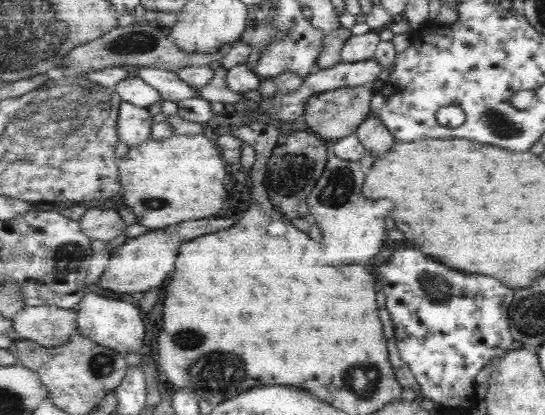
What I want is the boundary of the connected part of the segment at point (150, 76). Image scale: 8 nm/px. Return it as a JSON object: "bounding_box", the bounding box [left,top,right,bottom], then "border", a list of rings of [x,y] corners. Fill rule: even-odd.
{"bounding_box":[135,66,199,101],"border":[[[136,66],[135,77],[157,89],[163,101],[181,101],[196,96],[199,87],[189,85],[179,79],[177,71],[160,70],[157,68]]]}

